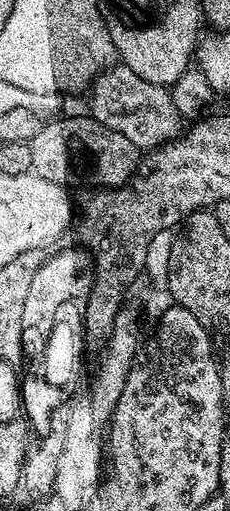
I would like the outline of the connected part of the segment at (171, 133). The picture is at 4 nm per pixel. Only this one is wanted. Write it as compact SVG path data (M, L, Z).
M111 65L94 80L89 91L89 118L100 121L100 125L108 129L116 129L116 133L124 133L134 147L153 149L178 138L180 116L174 109L169 90L144 81L139 72L124 65Z

